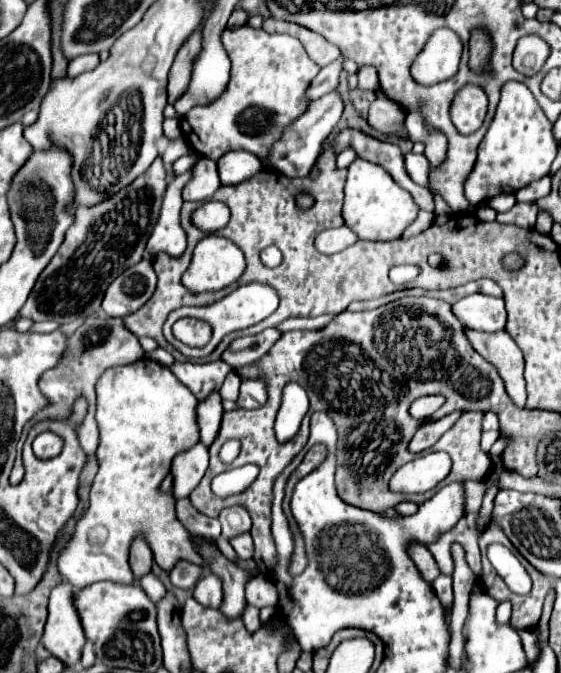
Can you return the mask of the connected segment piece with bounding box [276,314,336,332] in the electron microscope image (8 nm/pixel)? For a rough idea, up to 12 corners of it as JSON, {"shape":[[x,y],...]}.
{"shape":[[336,314],[314,318],[286,318],[276,328],[316,330],[324,328]]}

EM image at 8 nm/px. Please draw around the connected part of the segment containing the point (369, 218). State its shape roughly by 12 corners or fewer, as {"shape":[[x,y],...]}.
{"shape":[[378,164],[348,166],[342,218],[362,240],[396,240],[418,206]]}

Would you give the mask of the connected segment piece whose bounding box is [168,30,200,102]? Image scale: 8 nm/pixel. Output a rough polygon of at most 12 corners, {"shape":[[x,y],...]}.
{"shape":[[200,30],[176,54],[168,76],[168,102],[188,88],[200,52]]}

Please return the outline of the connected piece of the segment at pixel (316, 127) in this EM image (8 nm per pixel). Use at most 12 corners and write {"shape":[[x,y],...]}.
{"shape":[[338,90],[312,102],[272,146],[270,162],[306,178],[336,130]]}

